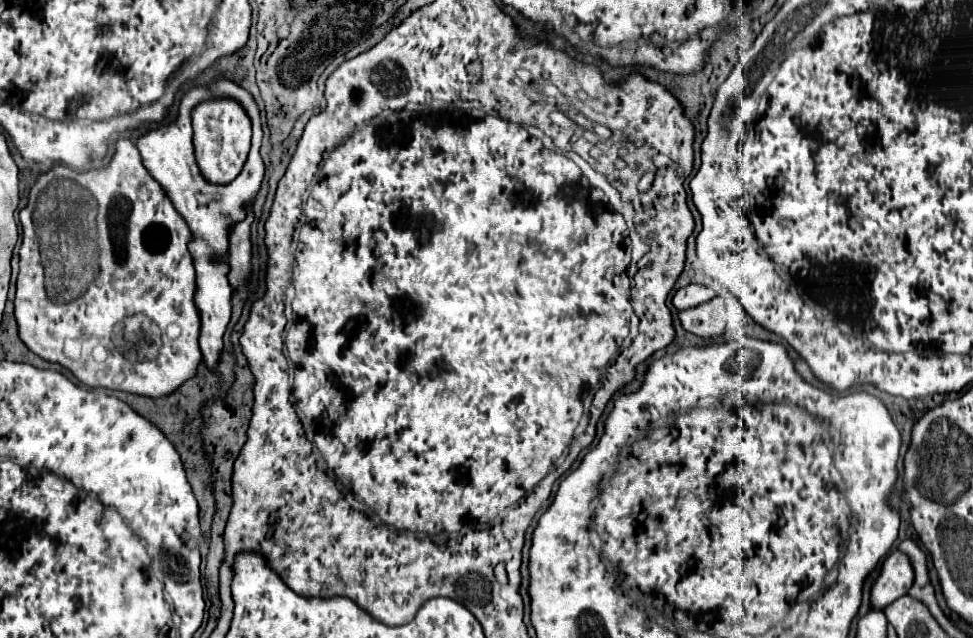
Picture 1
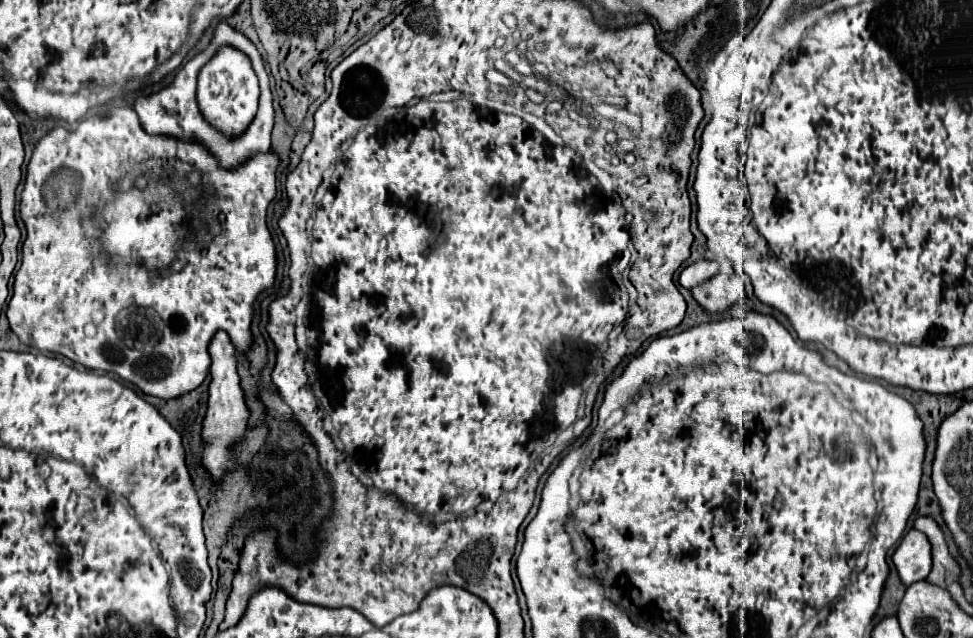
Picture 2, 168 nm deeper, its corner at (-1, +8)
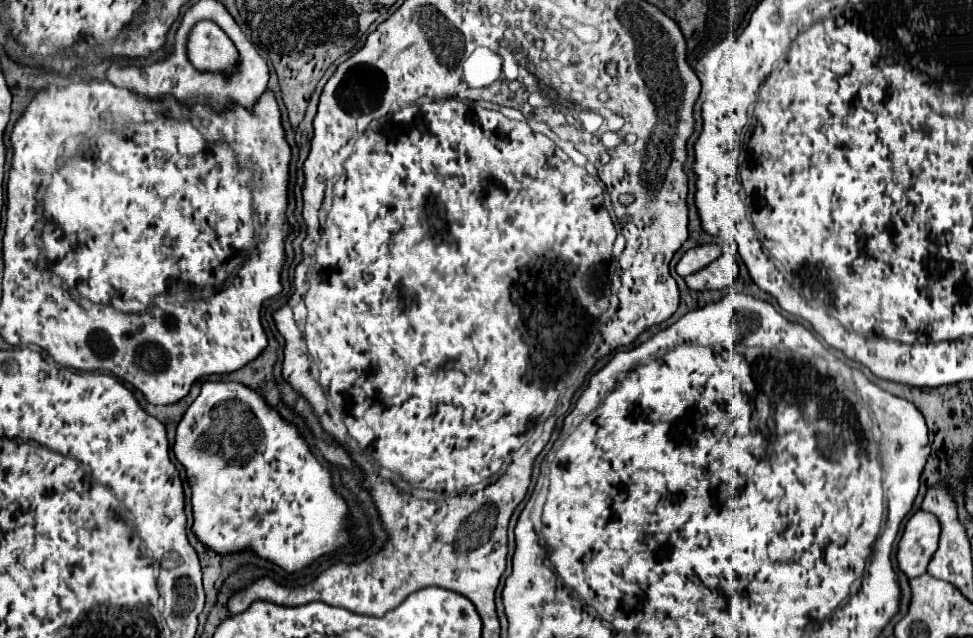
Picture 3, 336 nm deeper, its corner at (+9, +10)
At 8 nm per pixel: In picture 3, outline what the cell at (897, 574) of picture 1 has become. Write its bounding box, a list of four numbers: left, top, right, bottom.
[896,511,940,577]

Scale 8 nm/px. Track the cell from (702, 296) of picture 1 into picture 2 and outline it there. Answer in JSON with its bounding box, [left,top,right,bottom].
[680,259,720,289]

